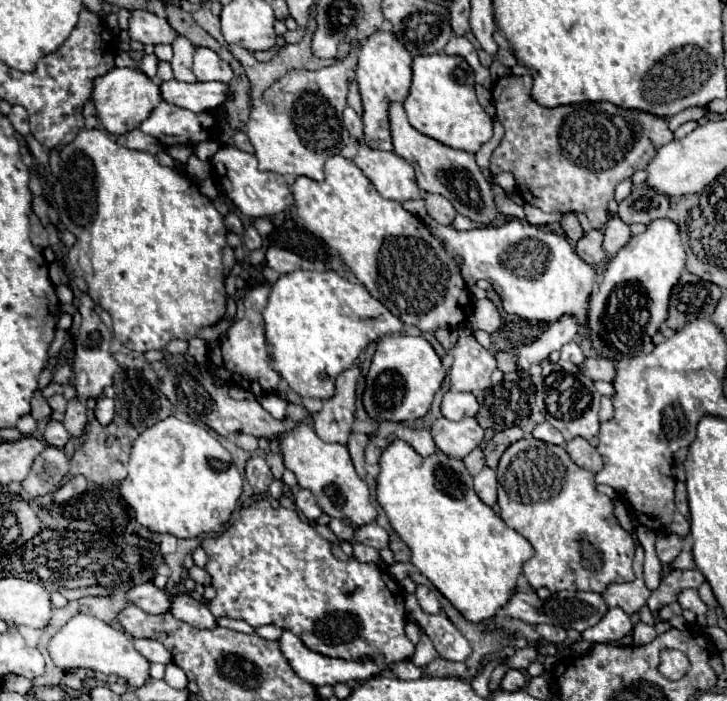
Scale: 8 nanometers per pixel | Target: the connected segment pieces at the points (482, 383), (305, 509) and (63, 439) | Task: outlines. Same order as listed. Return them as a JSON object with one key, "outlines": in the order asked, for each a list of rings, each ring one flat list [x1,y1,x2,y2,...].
{"outlines":[[[462,326,458,328,458,344,454,348,454,364,450,370,450,380,452,386,458,392,478,392,478,388,488,388,490,386,490,376,496,370,496,358,494,354,490,354,488,350,484,350,472,336,470,336,470,328]],[[300,488,298,492,296,492,296,498,294,498,294,502,296,502,296,506,298,506,298,510,308,518,308,520,318,520,320,518,320,514,322,514,322,510,316,506,316,502,314,502,314,496,312,496,312,492,310,490,304,490,304,488]],[[50,420,46,430,44,430,44,438,50,446,58,446,58,448,64,448,64,444,70,440,70,432,64,428,62,422,56,422,56,420]]]}

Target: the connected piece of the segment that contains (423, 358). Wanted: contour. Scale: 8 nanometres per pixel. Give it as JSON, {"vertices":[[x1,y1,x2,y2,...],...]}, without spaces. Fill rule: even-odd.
{"vertices":[[386,336,378,340,376,352,366,374,362,404,374,422,414,422,422,418,432,404,444,380,444,370,438,354,422,336]]}

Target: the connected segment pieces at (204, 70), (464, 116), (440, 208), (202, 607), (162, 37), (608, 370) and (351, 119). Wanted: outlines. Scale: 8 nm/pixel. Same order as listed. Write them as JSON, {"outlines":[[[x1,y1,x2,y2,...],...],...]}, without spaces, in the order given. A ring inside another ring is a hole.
{"outlines":[[[196,48,194,74,198,82,224,82,232,80,232,68,210,48]],[[446,54,416,56,412,70,412,88,404,102,410,124,420,134,430,136,444,146,470,154,478,152,478,148,492,138,492,120,476,100,474,72,466,64,466,60]],[[428,194,424,200,426,200,426,210,428,210,428,214,430,214,436,222,448,226,448,224,452,222,452,218,456,216,454,206,452,206,444,196,440,196,440,194]],[[190,594,170,596,170,614,196,628,214,628,216,620,206,604,194,600]],[[134,10,130,16,130,36,142,44,172,44,176,40,176,32,168,24,166,18,158,18,146,10]],[[586,358,580,366,578,366,580,374,584,374,590,380,606,380,612,382,616,368,610,360,602,360,602,358]],[[350,106,344,110,344,128,350,132,350,138,354,142,362,140,362,118]]]}

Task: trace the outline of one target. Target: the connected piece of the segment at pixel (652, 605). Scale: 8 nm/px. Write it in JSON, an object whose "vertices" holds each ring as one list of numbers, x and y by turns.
{"vertices":[[692,568,692,570,672,570,670,574,666,574,662,580,660,580,660,586,656,590,652,590,652,596,648,600,648,608,652,612,660,610,664,604,670,604,670,602,676,602,678,600,678,594,682,590,688,590,688,588,698,588,706,578,702,576,700,570]]}

